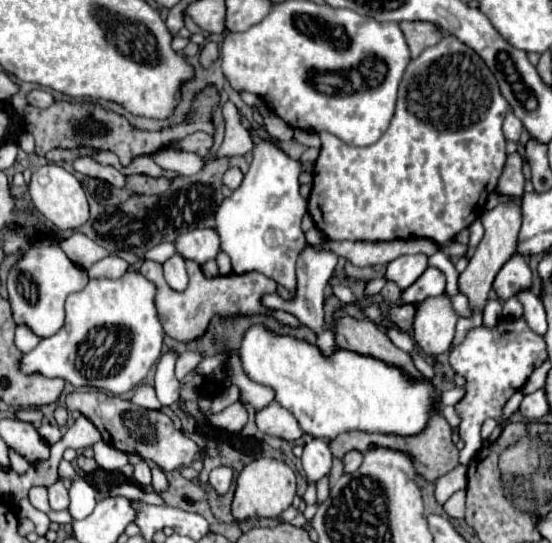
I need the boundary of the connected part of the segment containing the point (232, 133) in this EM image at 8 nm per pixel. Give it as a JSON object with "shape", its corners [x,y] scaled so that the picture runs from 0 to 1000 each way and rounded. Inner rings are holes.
{"shape":[[[413,184],[402,195],[402,210],[406,210],[406,221],[409,221],[409,250],[406,250],[402,269],[391,280],[391,291],[442,287],[446,280],[457,276],[457,258],[453,258],[453,243],[435,225],[431,199]]]}

